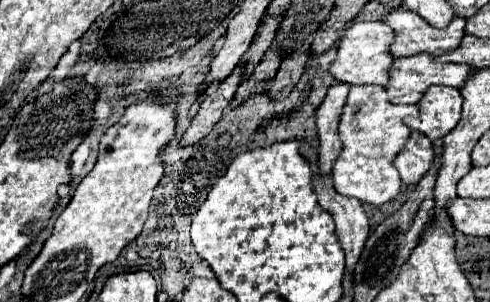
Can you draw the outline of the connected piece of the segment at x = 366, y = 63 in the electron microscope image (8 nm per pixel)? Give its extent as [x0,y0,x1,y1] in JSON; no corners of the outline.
[330,21,396,85]

